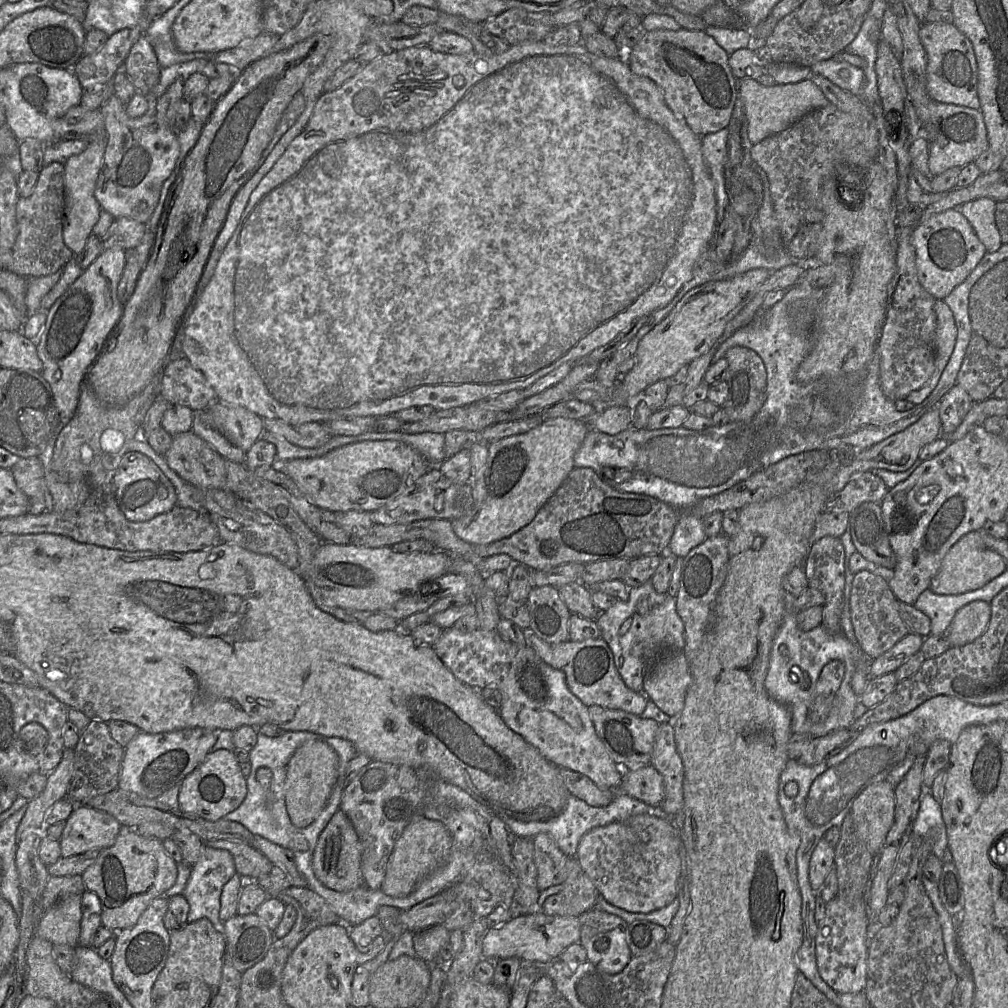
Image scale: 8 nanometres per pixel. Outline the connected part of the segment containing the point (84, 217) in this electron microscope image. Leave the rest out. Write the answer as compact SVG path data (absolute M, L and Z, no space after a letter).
M106 138L90 139L86 149L64 162L65 210L63 240L76 255L81 252L99 219L101 206L95 197L95 186L101 169L106 147Z

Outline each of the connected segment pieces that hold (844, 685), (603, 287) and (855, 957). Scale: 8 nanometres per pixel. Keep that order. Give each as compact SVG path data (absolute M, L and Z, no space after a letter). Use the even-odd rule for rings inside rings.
M790 609L784 615L783 622L773 641L764 685L769 696L785 705L789 710L792 717L793 733L820 737L839 729L849 728L855 720L853 713L859 696L854 693L851 680L858 659L866 655L856 643L850 642L842 632L830 633L821 624L810 631L802 631L797 625L796 614L798 612ZM832 660L844 662L843 681L841 681L834 696L832 707L826 719L820 723L813 723L809 718L809 710L814 697L815 685L823 667Z
M542 40L512 45L506 51L488 57L475 52L450 55L434 52L428 46L414 46L383 54L363 65L339 88L322 93L306 127L251 193L242 214L244 223L226 245L213 276L181 324L181 356L204 375L214 389L218 402L243 407L262 419L280 419L292 425L300 425L330 422L346 416L390 416L415 406L445 410L470 405L512 390L526 389L560 365L588 356L615 339L637 319L666 307L691 280L696 262L712 243L717 226L717 199L715 185L702 153L702 136L694 133L672 112L661 89L653 80L634 74L620 57L605 58L590 53L583 43L553 46Z
M835 896L827 902L825 916L817 927L816 961L821 978L838 994L864 992L870 934L863 899L849 903Z

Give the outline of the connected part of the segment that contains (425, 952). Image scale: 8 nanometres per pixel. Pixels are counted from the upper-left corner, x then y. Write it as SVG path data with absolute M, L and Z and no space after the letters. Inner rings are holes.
M438 924L416 932L413 935L413 944L417 957L428 965L440 962L440 950L449 942L450 932Z

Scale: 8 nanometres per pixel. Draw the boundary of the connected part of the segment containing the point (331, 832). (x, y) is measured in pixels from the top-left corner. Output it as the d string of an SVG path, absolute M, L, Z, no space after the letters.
M340 809L321 832L312 858L312 868L318 880L326 887L346 892L363 885L361 845L350 819Z

